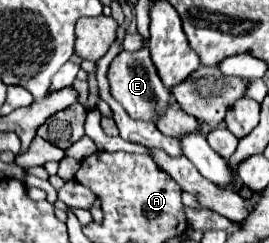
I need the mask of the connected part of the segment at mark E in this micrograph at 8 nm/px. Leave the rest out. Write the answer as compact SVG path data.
M142 48L138 52L126 52L122 50L110 64L110 72L108 72L108 80L110 80L110 92L114 96L114 100L118 104L122 104L122 108L126 112L130 112L130 116L134 120L146 120L146 122L156 122L162 112L166 112L170 108L170 90L162 84L148 48Z

